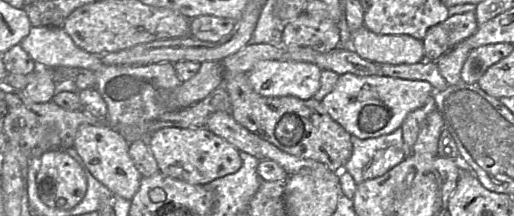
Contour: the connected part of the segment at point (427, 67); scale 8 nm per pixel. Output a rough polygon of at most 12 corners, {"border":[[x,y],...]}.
{"border":[[435,61],[380,64],[381,75],[448,87]]}

